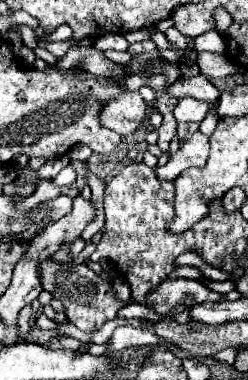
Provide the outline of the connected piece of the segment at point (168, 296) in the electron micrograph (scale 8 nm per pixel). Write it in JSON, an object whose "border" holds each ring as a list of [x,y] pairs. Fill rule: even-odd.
{"border":[[[177,278],[177,280],[163,280],[159,284],[159,288],[155,288],[155,292],[151,292],[149,304],[153,306],[155,312],[167,314],[177,304],[185,306],[187,298],[193,300],[193,306],[197,306],[199,302],[207,302],[207,300],[211,300],[211,302],[225,300],[223,294],[209,290],[205,284],[201,284],[197,280]]]}

